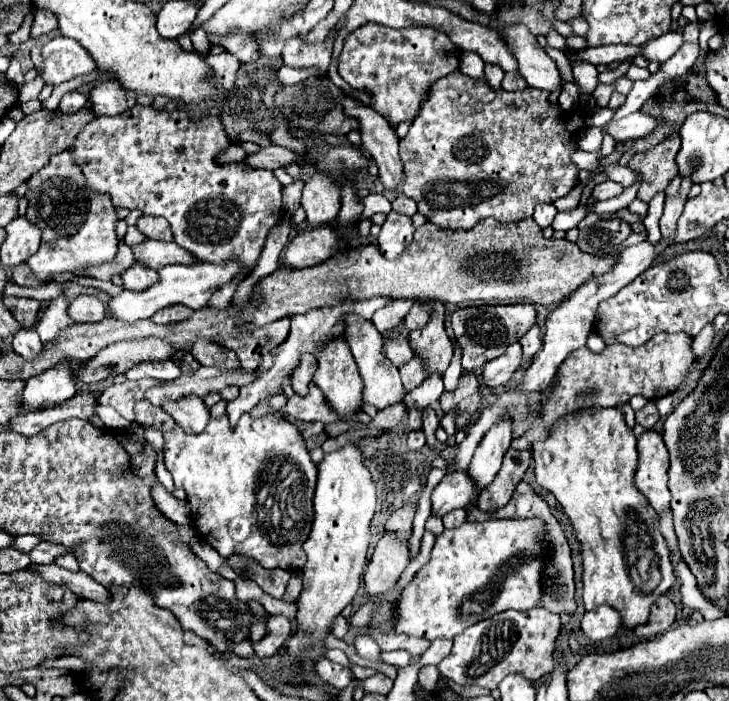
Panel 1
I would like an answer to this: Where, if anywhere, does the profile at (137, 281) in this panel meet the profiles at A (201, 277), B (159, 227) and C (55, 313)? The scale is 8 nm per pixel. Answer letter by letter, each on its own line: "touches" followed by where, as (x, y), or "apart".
A: touches (145, 289)
B: apart
C: apart

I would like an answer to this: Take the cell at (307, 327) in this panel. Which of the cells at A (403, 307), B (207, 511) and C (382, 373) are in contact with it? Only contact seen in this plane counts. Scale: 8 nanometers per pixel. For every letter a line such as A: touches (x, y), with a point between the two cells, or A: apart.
A: touches (379, 309)
B: touches (236, 422)
C: touches (353, 313)

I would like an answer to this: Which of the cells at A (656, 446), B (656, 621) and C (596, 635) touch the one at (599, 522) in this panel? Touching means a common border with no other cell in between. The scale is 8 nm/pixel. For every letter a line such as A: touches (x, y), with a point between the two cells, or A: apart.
A: touches (634, 482)
B: touches (649, 613)
C: touches (610, 607)

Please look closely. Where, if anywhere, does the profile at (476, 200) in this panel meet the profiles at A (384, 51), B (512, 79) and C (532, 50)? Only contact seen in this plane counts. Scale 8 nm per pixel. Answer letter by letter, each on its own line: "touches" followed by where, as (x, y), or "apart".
A: touches (442, 77)
B: touches (514, 91)
C: touches (539, 89)

